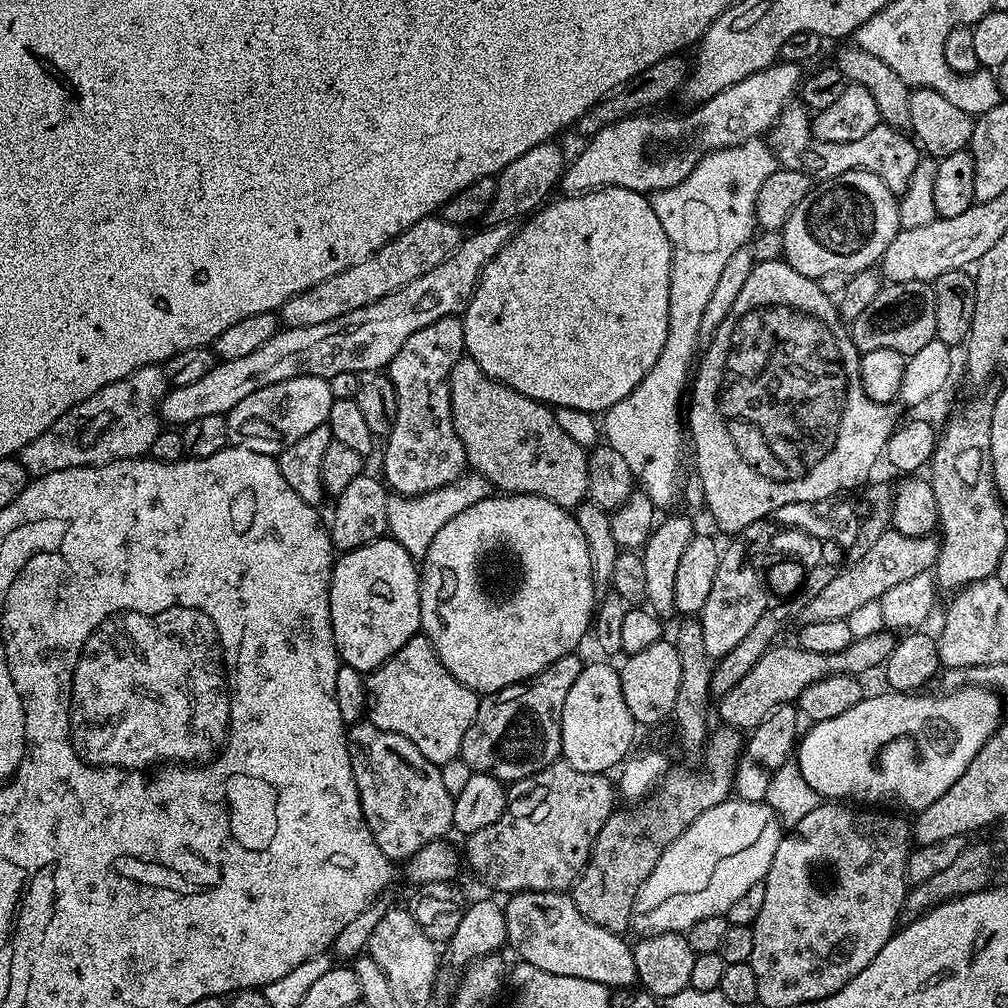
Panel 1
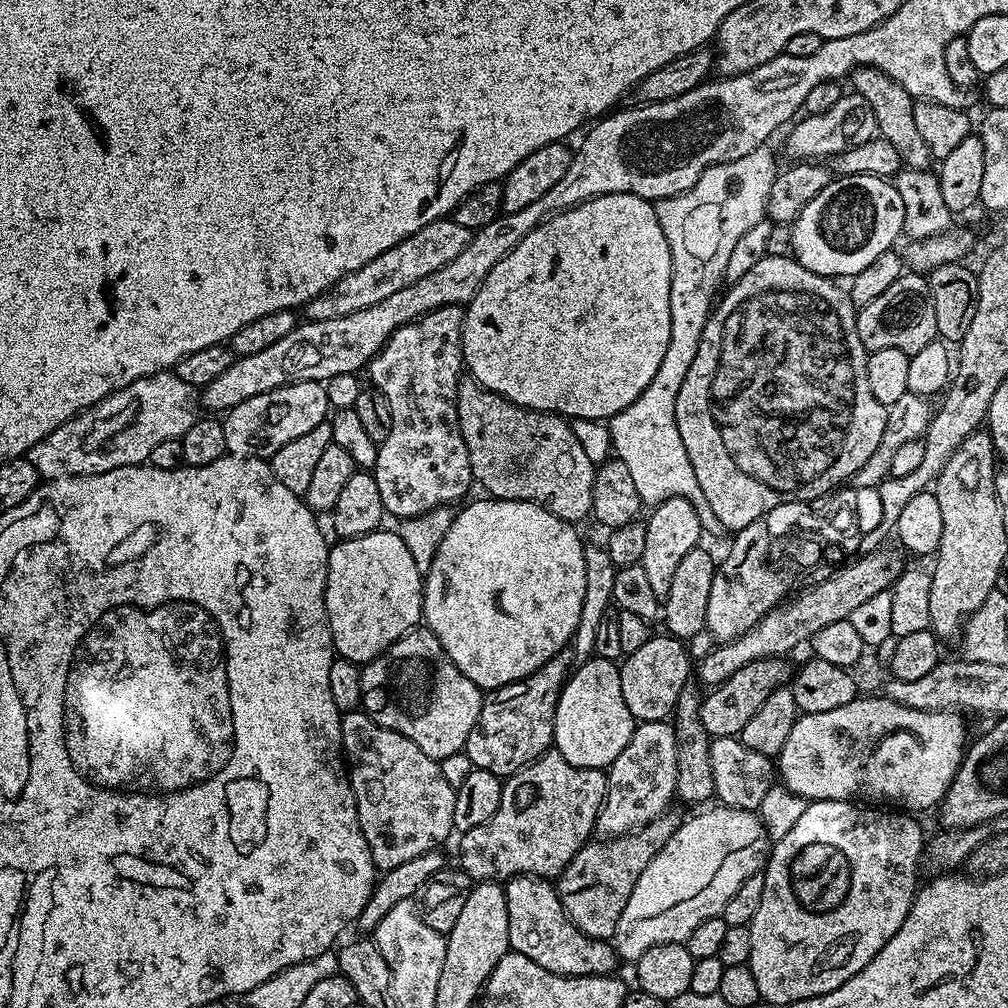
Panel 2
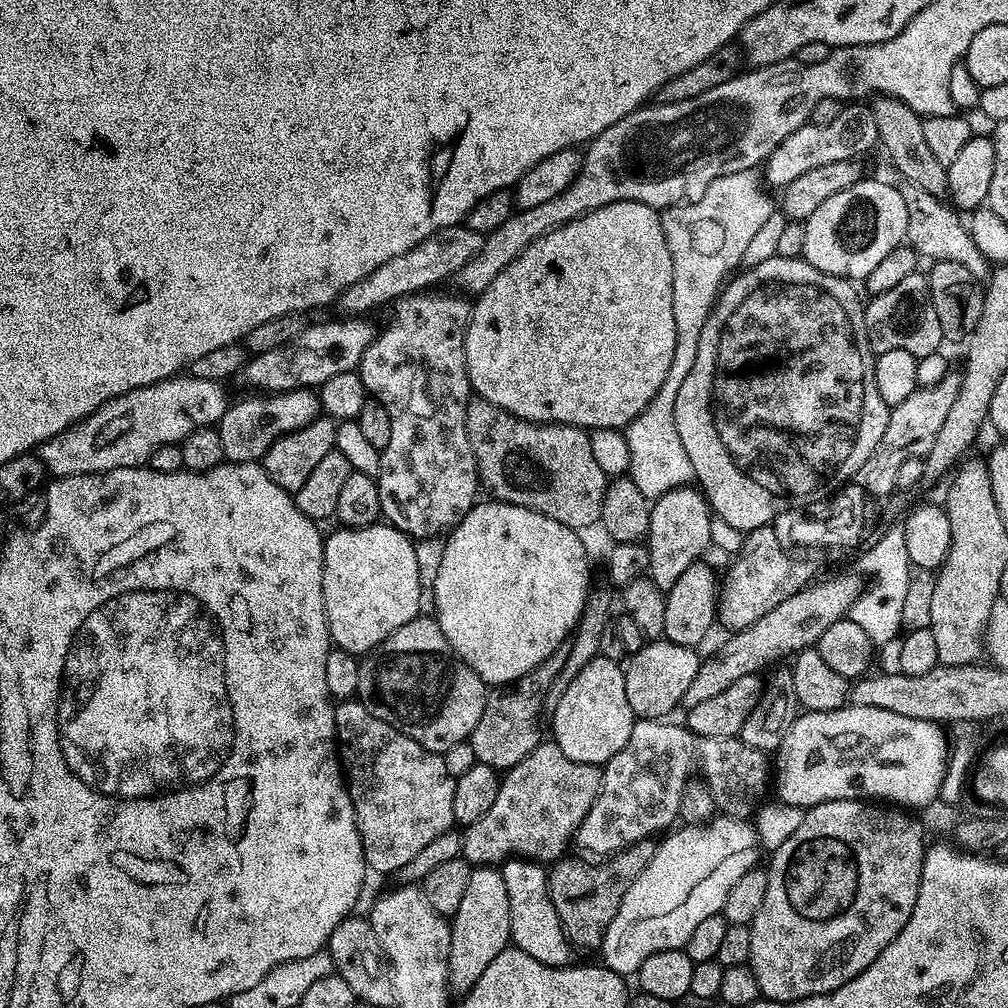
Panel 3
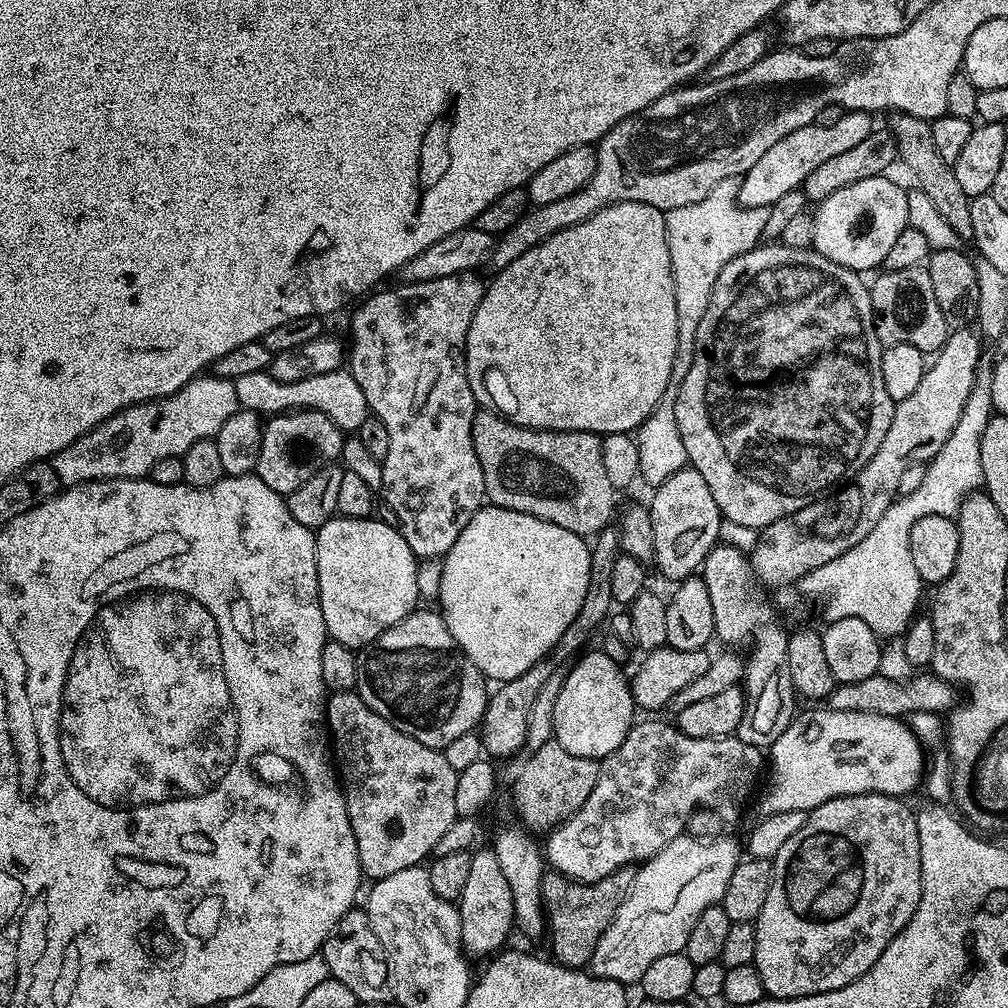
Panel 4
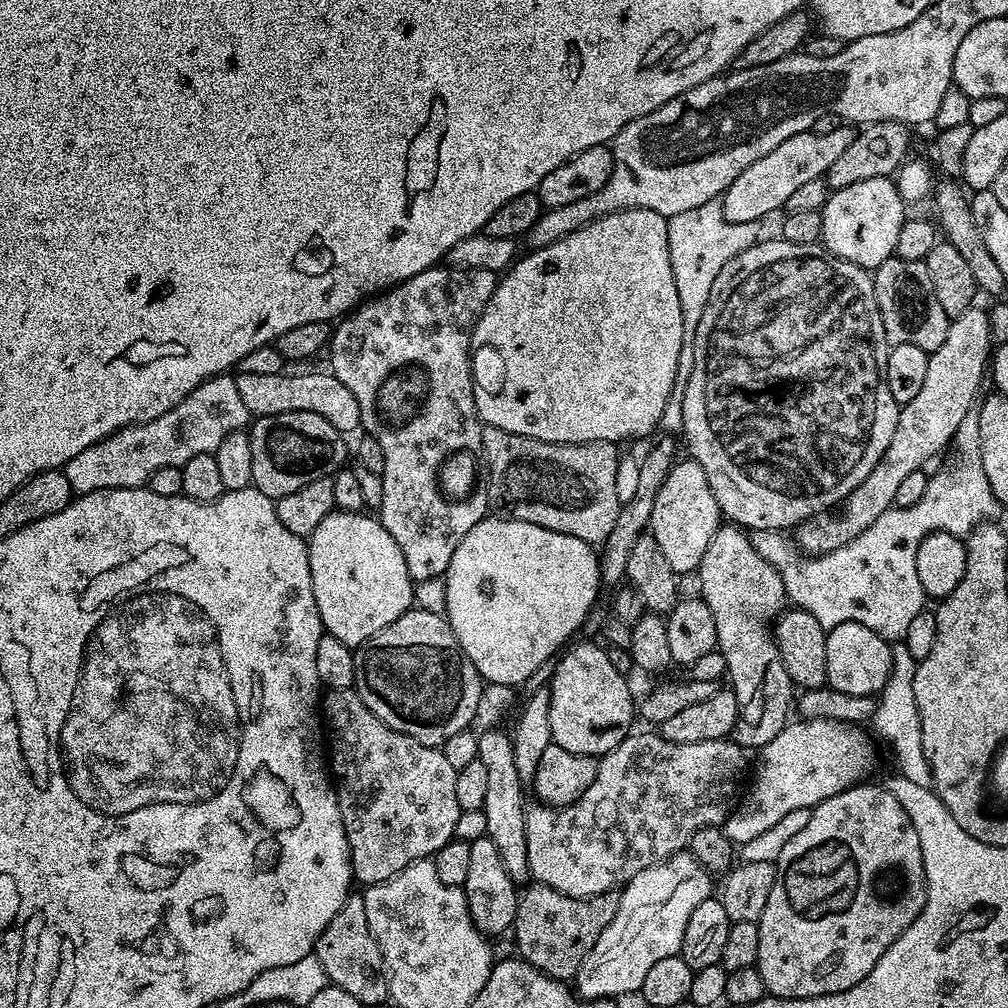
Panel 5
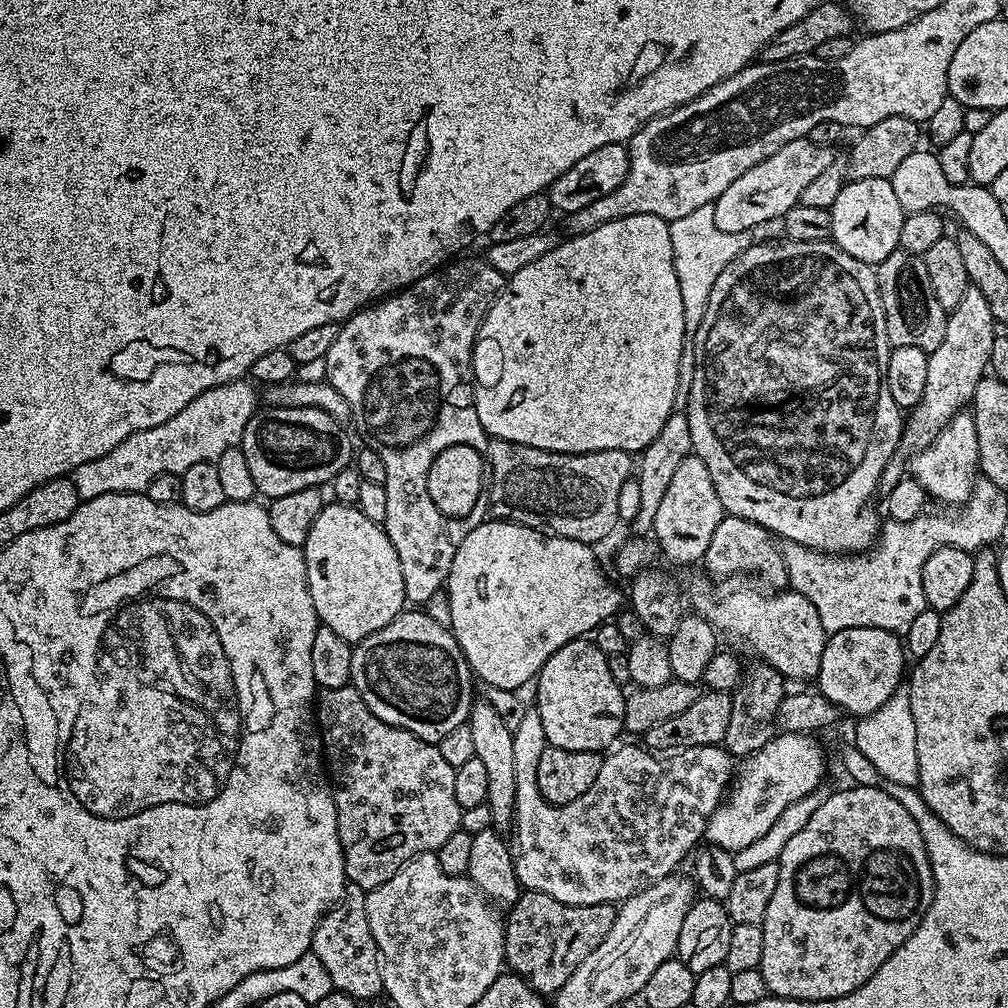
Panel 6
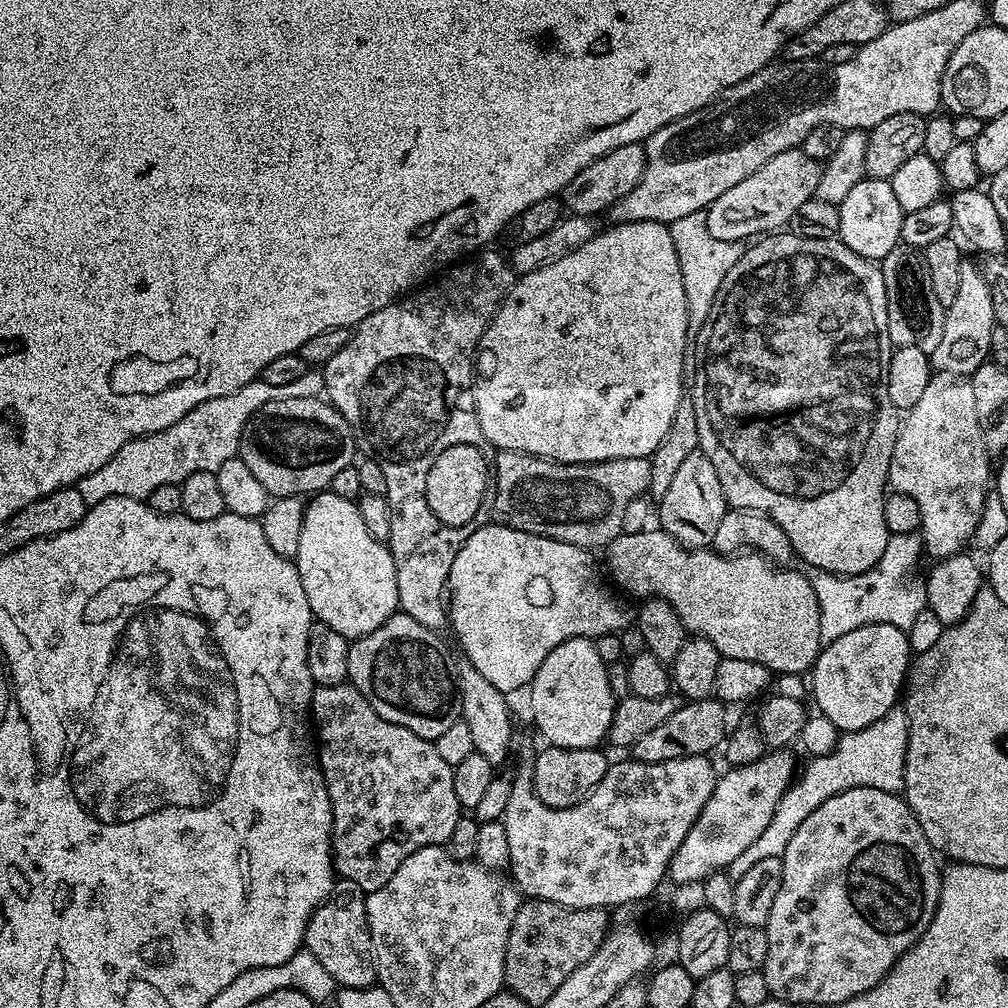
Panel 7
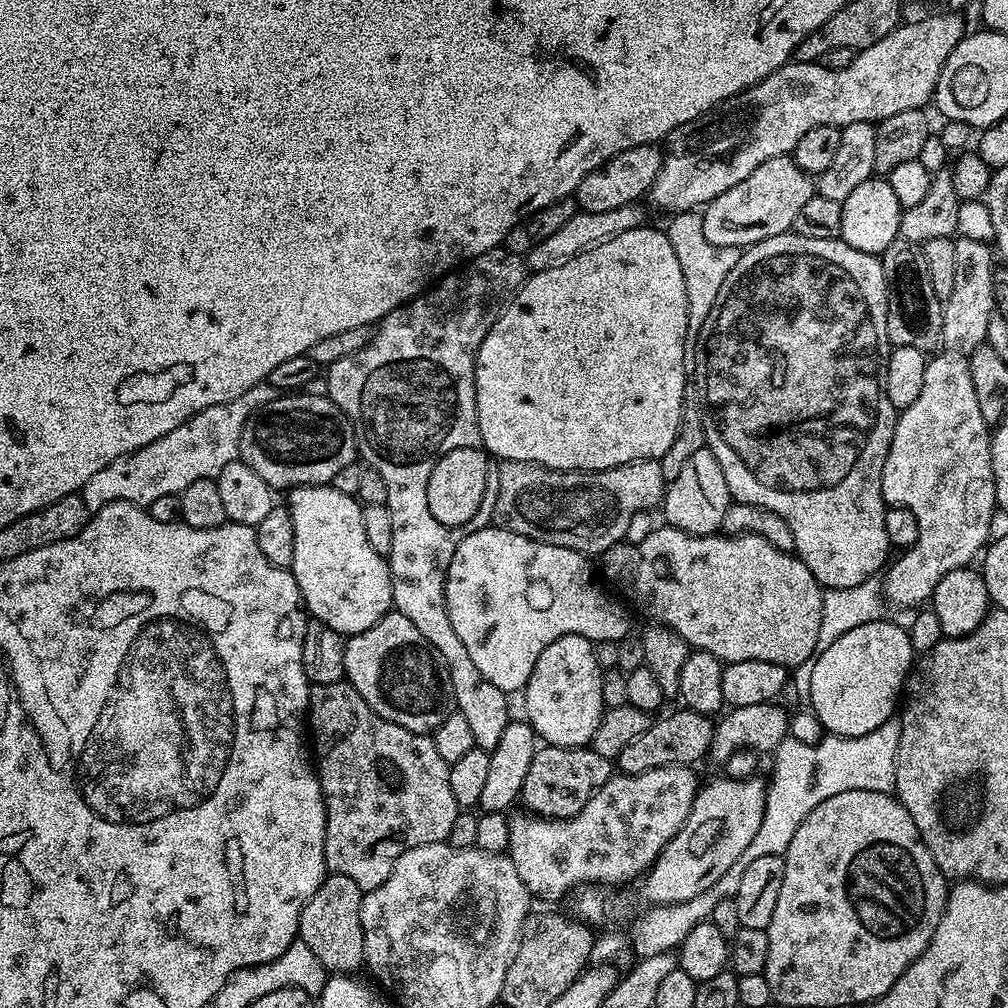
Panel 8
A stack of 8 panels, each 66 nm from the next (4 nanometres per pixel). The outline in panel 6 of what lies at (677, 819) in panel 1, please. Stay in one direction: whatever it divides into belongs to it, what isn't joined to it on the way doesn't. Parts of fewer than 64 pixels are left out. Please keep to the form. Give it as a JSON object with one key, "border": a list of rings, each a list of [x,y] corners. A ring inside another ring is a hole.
{"border":[[[521,891],[520,897],[507,909],[508,916],[506,912],[505,965],[541,996],[551,997],[602,946],[606,934],[610,934],[610,926],[614,926],[616,910],[614,904],[570,906],[558,902],[558,898],[550,898],[550,894]]]}

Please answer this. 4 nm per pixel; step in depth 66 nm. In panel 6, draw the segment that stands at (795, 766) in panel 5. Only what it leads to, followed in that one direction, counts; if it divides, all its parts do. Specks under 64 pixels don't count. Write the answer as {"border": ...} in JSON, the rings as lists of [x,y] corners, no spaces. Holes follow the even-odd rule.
{"border":[[[780,732],[762,750],[739,761],[730,791],[708,819],[706,840],[709,845],[734,853],[762,838],[782,810],[794,802],[813,795],[824,776],[824,748],[811,735],[802,732]]]}

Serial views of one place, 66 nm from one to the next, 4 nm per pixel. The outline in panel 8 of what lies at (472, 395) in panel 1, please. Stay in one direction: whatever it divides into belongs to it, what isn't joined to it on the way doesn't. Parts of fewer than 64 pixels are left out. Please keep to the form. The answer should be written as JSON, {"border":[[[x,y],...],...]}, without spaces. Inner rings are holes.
{"border":[[[505,460],[498,467],[498,498],[494,502],[492,519],[495,527],[509,528],[512,532],[538,542],[566,546],[575,552],[603,554],[607,548],[621,543],[630,525],[630,518],[639,511],[654,509],[664,499],[666,481],[659,460],[635,460],[597,472],[563,472],[543,468],[541,464]]]}

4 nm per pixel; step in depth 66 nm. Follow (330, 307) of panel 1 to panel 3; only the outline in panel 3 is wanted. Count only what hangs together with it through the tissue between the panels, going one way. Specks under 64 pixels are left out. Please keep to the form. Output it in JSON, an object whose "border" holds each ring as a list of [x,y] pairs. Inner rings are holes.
{"border":[[[463,223],[453,224],[451,228],[439,228],[437,232],[430,234],[425,240],[418,242],[410,250],[390,258],[390,262],[382,262],[382,266],[374,269],[364,280],[354,282],[350,287],[344,289],[338,297],[338,305],[340,304],[341,310],[344,311],[341,313],[347,314],[352,318],[360,318],[368,314],[364,312],[370,311],[371,308],[380,308],[383,304],[390,303],[391,300],[396,302],[401,298],[421,293],[423,290],[429,289],[426,287],[430,284],[436,284],[446,276],[448,278],[453,277],[456,271],[479,250],[483,241],[484,236],[481,233],[470,230]]]}

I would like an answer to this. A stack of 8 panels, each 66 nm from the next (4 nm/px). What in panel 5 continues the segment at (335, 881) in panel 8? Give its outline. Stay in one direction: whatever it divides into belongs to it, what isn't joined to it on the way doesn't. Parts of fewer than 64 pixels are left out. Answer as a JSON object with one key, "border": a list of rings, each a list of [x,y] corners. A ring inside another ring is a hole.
{"border":[[[350,894],[346,902],[342,902],[342,910],[330,918],[330,926],[322,930],[316,939],[314,955],[322,962],[322,970],[326,970],[329,981],[336,984],[346,994],[354,994],[362,1006],[380,1004],[389,999],[388,977],[384,974],[382,950],[370,930],[370,922],[366,922],[366,902],[363,895]]]}

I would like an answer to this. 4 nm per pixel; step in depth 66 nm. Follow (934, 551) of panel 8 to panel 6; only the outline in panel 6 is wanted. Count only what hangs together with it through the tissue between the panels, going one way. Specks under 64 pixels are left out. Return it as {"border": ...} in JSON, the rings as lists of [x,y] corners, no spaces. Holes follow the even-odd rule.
{"border":[[[968,410],[957,412],[936,435],[934,442],[915,453],[910,460],[911,479],[918,481],[933,501],[948,506],[963,505],[970,498],[979,472],[978,430],[974,426],[972,412]]]}

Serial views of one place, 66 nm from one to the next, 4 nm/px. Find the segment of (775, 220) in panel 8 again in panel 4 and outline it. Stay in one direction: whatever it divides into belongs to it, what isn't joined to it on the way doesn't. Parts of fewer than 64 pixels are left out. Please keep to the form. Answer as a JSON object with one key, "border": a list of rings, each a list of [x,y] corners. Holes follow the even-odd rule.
{"border":[[[845,111],[834,122],[830,122],[830,126],[813,122],[786,134],[786,138],[774,142],[774,146],[770,146],[770,150],[766,150],[766,154],[762,154],[762,158],[758,158],[758,162],[754,162],[754,166],[744,173],[738,197],[740,207],[769,209],[774,202],[778,202],[778,198],[782,198],[782,194],[797,191],[804,179],[822,166],[822,162],[851,150],[858,146],[858,142],[865,140],[874,131],[872,120],[873,113]]]}

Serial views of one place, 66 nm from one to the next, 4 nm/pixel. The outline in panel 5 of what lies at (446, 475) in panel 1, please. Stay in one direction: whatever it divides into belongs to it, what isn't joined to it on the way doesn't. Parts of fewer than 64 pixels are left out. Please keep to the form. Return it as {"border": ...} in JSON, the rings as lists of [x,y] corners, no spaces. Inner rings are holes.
{"border":[[[427,268],[414,274],[414,278],[363,301],[335,325],[332,333],[332,375],[354,394],[361,425],[371,422],[373,412],[384,427],[375,433],[385,459],[378,519],[390,538],[398,542],[398,550],[402,550],[406,570],[414,582],[443,577],[450,566],[450,558],[454,558],[454,550],[458,550],[458,542],[462,542],[472,527],[490,512],[486,470],[472,470],[472,482],[462,494],[446,490],[442,472],[452,458],[466,456],[468,450],[482,450],[484,428],[472,389],[472,332],[497,283],[497,273],[481,268]],[[440,498],[472,498],[472,502],[446,506]]]}

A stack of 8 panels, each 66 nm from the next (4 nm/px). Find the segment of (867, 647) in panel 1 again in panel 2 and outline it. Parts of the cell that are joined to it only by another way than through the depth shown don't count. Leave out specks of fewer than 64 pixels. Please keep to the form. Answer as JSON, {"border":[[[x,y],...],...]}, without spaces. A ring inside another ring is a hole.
{"border":[[[767,656],[765,660],[755,660],[739,668],[729,680],[715,685],[710,694],[703,697],[700,708],[700,720],[710,737],[739,737],[740,731],[762,710],[762,704],[779,688],[785,687],[794,675],[794,668],[788,665],[787,659],[778,656]]]}

